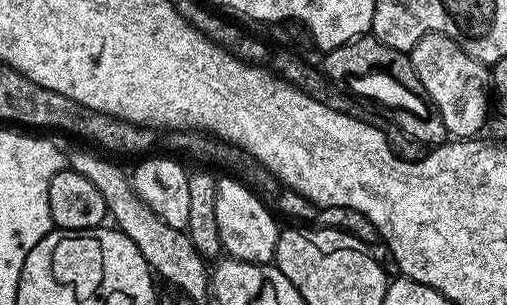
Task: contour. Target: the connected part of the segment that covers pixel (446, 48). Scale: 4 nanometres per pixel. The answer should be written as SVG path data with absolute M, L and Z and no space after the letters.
M438 32L419 38L413 47L411 59L415 66L415 74L419 74L419 82L423 82L423 90L433 100L439 110L443 122L447 126L449 136L453 138L473 138L485 124L491 112L491 72L484 64L480 64L471 54L467 54L451 38Z

